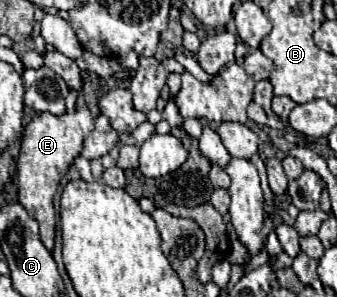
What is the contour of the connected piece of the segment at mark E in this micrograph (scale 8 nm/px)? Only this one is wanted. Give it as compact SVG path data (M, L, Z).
M87 106L77 108L73 114L53 116L53 114L37 114L23 130L23 144L21 154L17 160L17 198L19 204L39 222L41 242L51 252L53 250L53 236L55 236L55 210L53 210L53 196L57 192L59 180L67 174L69 166L79 158L83 150L83 140L91 134L93 116Z

